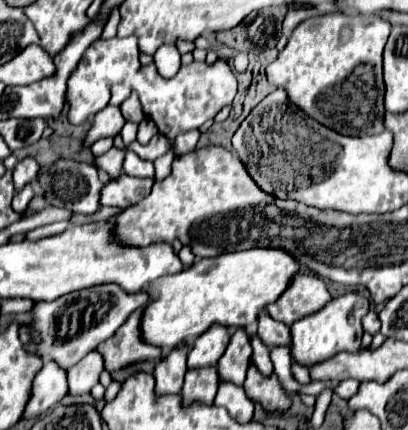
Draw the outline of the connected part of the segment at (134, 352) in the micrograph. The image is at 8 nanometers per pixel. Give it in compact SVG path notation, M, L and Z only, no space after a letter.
M144 308L134 310L130 318L122 324L122 328L112 338L108 338L104 346L98 346L98 350L104 356L104 366L108 372L120 370L138 360L148 360L148 358L160 360L162 358L162 348L142 342L142 332L140 332L142 310Z

